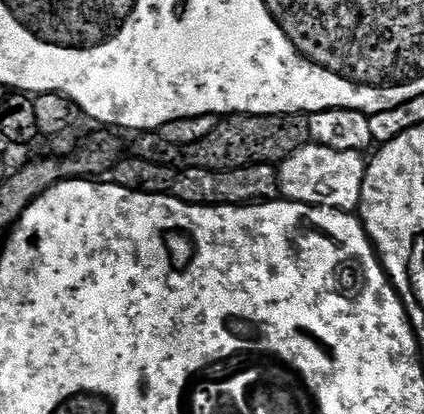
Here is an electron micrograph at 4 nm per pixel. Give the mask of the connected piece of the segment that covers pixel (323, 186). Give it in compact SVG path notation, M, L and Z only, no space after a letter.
M313 141L296 149L278 167L278 190L281 198L313 207L331 207L337 211L357 212L362 200L367 156L360 151L328 149Z

